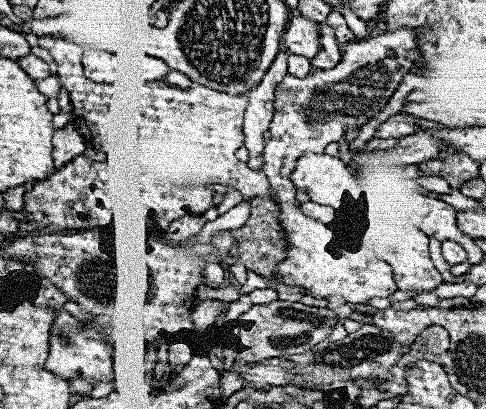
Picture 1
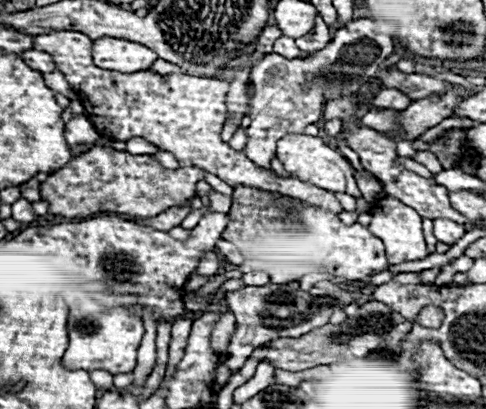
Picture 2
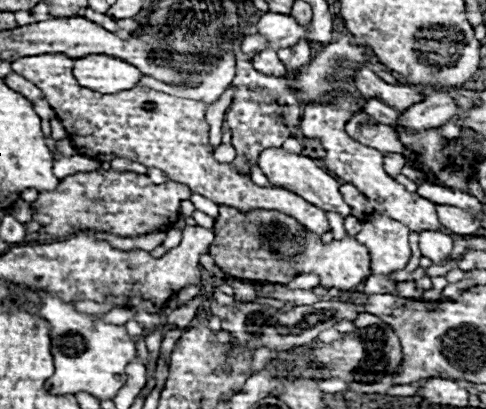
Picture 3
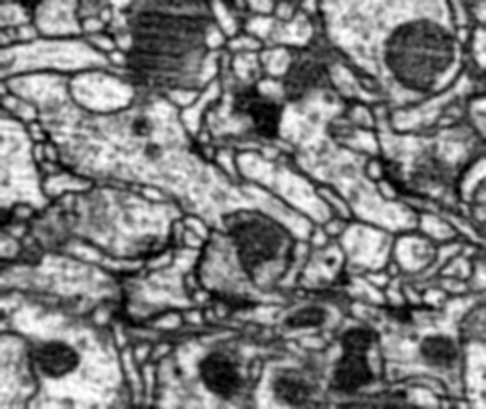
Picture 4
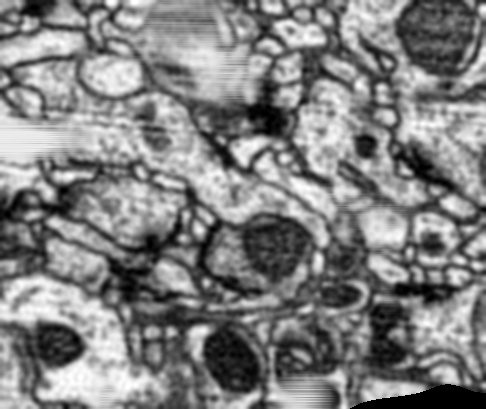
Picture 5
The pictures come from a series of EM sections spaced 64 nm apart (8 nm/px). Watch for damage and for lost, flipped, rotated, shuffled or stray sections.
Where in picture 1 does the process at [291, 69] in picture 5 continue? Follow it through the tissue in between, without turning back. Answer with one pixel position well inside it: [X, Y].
[330, 56]

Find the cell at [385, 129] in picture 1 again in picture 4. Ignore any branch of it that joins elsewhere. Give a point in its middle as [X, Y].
[361, 115]

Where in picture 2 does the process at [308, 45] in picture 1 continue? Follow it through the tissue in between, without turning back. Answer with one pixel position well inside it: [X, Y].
[296, 18]

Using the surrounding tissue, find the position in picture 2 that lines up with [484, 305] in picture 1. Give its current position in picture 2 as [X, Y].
[478, 278]

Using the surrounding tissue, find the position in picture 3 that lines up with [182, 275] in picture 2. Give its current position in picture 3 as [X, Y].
[167, 292]

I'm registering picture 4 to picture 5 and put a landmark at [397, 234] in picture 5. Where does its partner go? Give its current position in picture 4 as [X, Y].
[378, 257]

